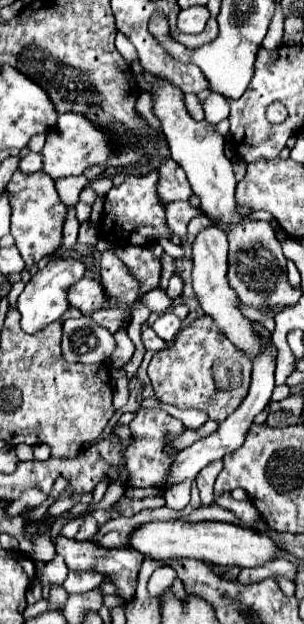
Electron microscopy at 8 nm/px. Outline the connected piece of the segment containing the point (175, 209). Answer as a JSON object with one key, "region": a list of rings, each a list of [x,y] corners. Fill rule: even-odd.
{"region":[[[170,202],[170,204],[166,206],[166,222],[168,222],[170,230],[172,230],[178,238],[182,238],[182,240],[188,236],[188,232],[186,232],[188,222],[190,222],[194,216],[198,216],[198,214],[200,214],[200,210],[198,210],[198,208],[192,208],[190,202]]]}

